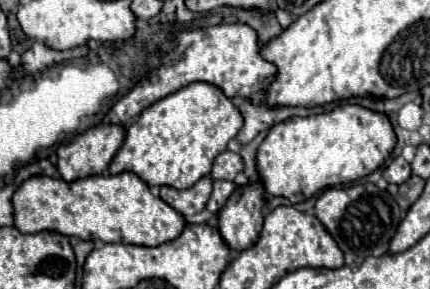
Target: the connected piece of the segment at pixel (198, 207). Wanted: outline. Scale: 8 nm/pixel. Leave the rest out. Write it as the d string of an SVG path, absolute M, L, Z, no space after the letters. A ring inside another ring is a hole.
M202 177L194 187L186 189L186 191L178 191L178 189L172 189L172 187L162 187L160 189L160 199L166 201L172 209L182 213L184 217L190 217L190 215L200 213L206 207L210 191L212 191L212 179Z

